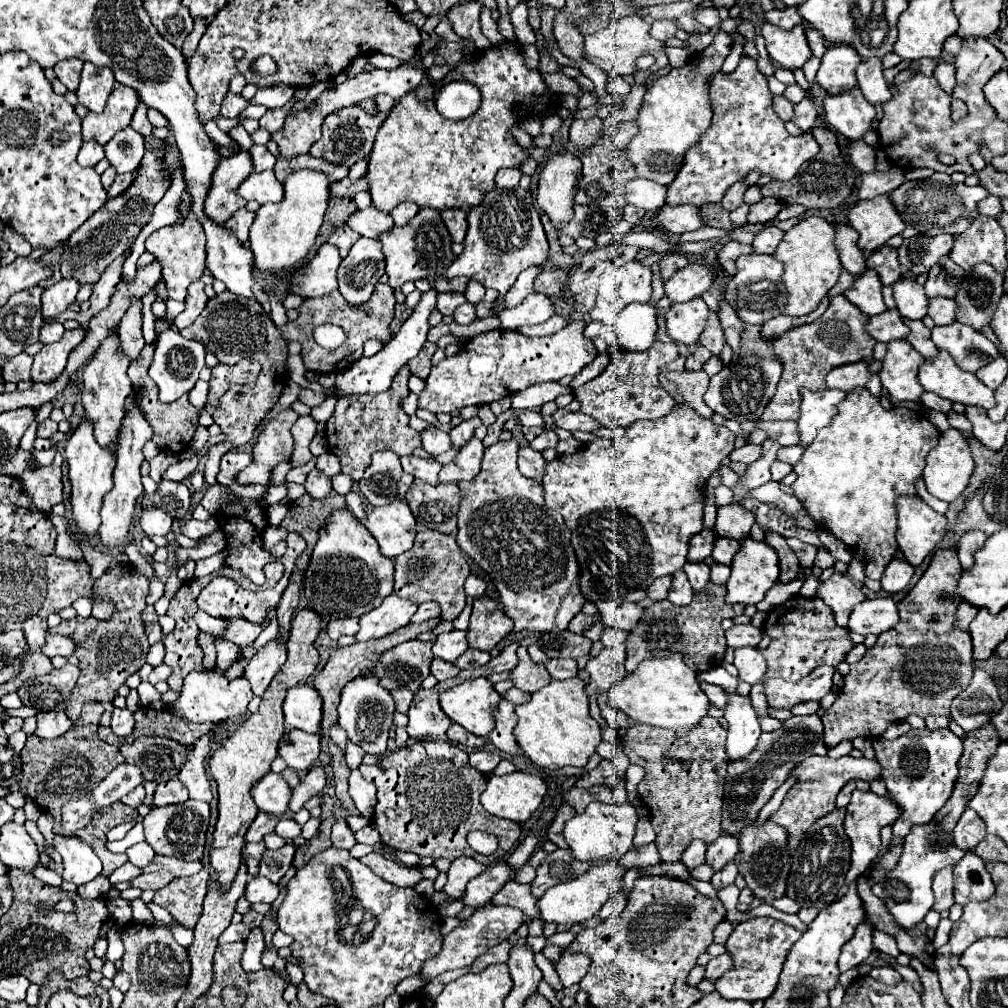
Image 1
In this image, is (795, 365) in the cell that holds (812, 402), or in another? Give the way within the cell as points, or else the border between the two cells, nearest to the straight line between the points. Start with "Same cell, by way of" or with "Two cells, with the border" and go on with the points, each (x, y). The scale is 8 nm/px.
Two cells, with the border (796, 421), (800, 415), (802, 390), (809, 390), (815, 392), (827, 388)

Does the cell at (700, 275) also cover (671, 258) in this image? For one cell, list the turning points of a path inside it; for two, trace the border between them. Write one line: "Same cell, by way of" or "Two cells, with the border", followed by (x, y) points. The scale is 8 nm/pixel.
Two cells, with the border (664, 282), (667, 279), (670, 279), (671, 275), (675, 274), (675, 271), (678, 271), (679, 269), (682, 269), (683, 267), (686, 267), (689, 264)

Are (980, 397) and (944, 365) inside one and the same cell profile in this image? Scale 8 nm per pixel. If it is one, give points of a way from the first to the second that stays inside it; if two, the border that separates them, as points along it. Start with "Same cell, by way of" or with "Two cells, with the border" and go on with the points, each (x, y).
Same cell, by way of (961, 387)

